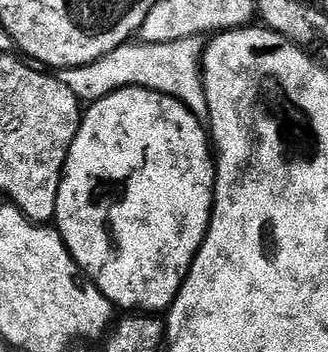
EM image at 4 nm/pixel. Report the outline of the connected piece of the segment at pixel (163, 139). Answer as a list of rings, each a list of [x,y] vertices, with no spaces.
[[[142,85],[129,86],[125,90],[118,90],[113,92],[109,96],[99,99],[98,102],[92,102],[86,107],[85,113],[82,115],[79,123],[79,131],[77,136],[73,140],[73,144],[69,148],[67,153],[67,163],[63,165],[63,179],[59,185],[59,191],[57,192],[57,208],[55,209],[55,217],[53,219],[54,229],[59,231],[59,234],[63,238],[63,243],[67,245],[67,250],[73,256],[73,260],[78,264],[79,269],[95,283],[97,289],[99,289],[106,298],[111,301],[112,307],[118,308],[123,312],[166,312],[171,309],[172,304],[175,303],[175,297],[179,295],[179,290],[183,287],[183,282],[187,278],[187,274],[191,270],[193,260],[197,256],[197,252],[201,248],[201,244],[205,240],[207,235],[207,229],[211,223],[211,207],[215,204],[215,163],[216,159],[213,157],[213,146],[209,141],[208,131],[205,129],[204,123],[197,116],[193,116],[193,112],[189,112],[189,108],[185,108],[182,101],[177,97],[170,98],[167,94],[158,94],[155,90],[143,90]]]

